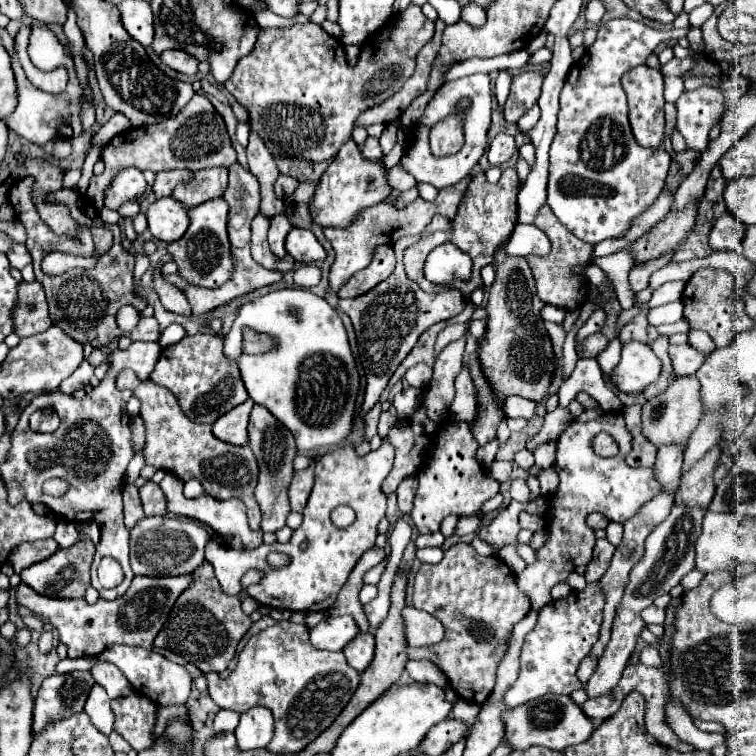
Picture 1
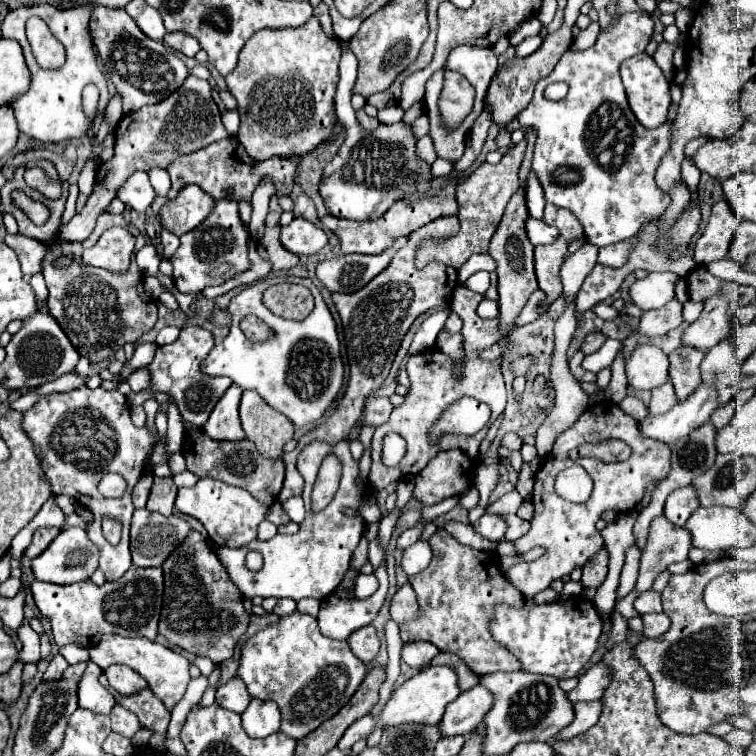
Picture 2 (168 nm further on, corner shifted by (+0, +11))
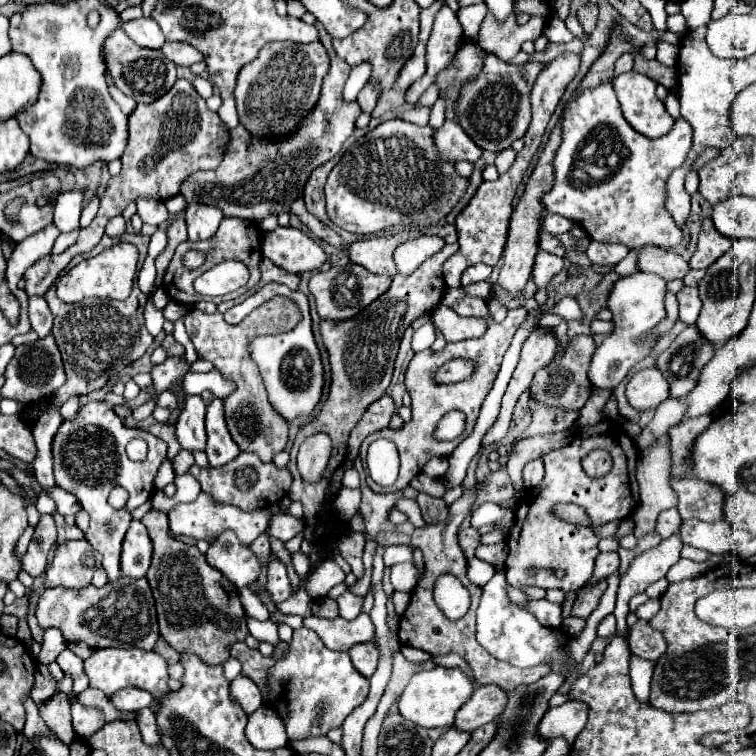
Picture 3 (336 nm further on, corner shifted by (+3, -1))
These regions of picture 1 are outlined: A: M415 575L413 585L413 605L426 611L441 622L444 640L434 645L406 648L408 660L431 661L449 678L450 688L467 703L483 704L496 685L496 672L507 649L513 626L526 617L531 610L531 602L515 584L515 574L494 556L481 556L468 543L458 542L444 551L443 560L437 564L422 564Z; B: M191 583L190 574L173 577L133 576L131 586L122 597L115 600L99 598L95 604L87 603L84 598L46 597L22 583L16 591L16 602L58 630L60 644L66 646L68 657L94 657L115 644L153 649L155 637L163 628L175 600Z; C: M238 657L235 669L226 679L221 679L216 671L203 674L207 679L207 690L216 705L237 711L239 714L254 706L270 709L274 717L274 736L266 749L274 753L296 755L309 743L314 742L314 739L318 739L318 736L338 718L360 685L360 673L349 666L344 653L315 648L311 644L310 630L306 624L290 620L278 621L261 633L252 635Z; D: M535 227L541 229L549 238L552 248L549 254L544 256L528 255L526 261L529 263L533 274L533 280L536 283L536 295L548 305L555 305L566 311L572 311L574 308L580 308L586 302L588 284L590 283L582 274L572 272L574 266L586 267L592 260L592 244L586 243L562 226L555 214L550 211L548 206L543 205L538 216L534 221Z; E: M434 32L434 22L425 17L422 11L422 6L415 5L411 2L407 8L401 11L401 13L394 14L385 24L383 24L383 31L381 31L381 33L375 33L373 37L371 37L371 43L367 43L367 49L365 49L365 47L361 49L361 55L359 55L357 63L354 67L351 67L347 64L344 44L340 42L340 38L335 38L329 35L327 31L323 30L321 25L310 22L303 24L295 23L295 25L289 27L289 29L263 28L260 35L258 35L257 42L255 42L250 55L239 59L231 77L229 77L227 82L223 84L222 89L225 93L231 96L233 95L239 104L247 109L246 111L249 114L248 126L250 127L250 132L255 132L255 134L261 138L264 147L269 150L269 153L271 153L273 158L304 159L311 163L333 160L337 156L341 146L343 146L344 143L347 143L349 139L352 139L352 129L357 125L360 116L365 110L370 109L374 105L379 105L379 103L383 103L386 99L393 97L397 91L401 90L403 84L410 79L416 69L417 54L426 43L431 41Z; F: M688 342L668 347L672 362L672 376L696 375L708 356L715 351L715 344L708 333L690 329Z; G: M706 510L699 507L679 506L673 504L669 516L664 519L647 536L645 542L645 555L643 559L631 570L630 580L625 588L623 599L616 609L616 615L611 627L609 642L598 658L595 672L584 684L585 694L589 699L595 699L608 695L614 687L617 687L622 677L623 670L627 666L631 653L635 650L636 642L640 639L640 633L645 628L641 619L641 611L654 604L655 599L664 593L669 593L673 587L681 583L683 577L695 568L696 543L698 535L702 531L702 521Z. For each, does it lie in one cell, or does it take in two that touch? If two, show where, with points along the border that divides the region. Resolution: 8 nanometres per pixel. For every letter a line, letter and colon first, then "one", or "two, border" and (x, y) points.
A: one
B: one
C: one
D: one
E: one
F: two, border (687, 342), (698, 349), (708, 355)
G: one

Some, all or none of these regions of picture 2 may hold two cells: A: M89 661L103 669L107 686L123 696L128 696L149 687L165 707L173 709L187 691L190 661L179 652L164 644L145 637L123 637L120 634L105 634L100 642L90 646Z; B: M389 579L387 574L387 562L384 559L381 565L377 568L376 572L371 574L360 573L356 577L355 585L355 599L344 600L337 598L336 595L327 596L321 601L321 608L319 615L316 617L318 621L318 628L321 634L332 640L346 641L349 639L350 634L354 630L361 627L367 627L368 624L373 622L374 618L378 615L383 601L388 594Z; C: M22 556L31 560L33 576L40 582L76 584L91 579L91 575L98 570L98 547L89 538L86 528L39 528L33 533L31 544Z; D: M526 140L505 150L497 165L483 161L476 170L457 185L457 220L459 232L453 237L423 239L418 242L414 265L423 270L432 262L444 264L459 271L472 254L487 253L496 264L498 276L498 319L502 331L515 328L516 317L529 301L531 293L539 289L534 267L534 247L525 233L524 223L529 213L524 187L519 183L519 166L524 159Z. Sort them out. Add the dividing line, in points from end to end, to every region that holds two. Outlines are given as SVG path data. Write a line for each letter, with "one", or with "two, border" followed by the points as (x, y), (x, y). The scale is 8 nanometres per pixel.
A: two, border (104, 671), (109, 665), (115, 663), (128, 665), (146, 681), (148, 686)
B: two, border (375, 572), (377, 580), (376, 589), (364, 599), (355, 599)
C: two, border (61, 529), (42, 551), (30, 559)
D: two, border (521, 187), (508, 199), (500, 222), (489, 240), (488, 251)

